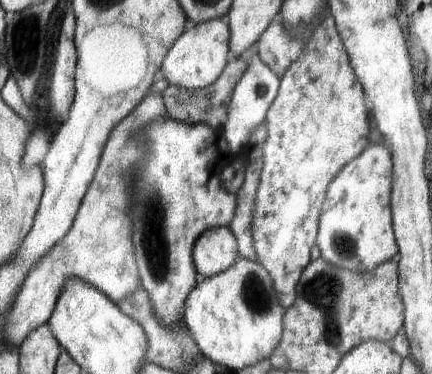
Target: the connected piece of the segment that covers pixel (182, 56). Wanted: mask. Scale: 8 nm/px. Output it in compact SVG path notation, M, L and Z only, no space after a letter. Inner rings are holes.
M224 18L197 23L172 44L163 59L159 76L164 77L168 85L178 85L187 90L203 90L211 86L230 59L229 37L230 30Z

